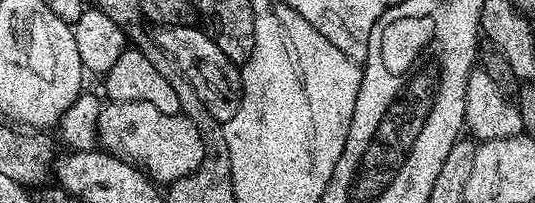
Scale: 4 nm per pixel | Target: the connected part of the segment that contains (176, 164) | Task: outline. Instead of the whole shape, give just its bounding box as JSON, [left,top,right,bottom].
[98,100,206,184]

